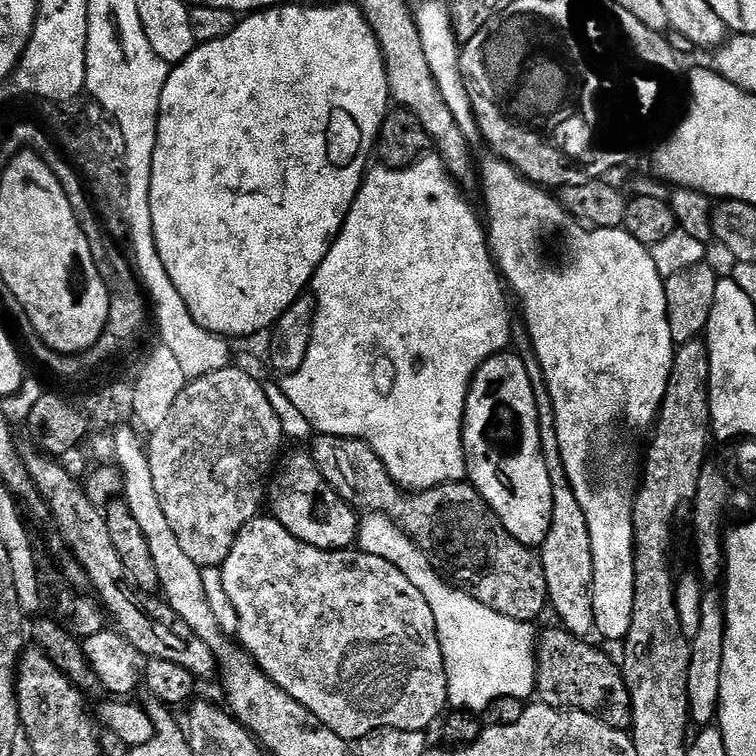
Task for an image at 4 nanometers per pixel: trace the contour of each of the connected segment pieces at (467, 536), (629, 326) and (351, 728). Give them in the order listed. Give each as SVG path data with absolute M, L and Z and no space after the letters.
M317 435L311 444L312 457L334 491L357 510L365 508L365 513L388 516L393 520L424 551L436 571L453 588L470 594L470 598L482 602L482 606L490 606L490 610L498 610L498 614L506 618L536 622L543 614L544 608L546 612L549 607L548 587L539 551L518 542L518 538L514 538L514 534L510 534L510 530L502 526L498 514L494 514L494 510L480 497L480 491L473 488L471 483L457 482L434 486L425 492L405 492L396 485L382 458L378 458L378 454L367 440L351 440L348 436Z
M491 158L491 159L492 159L492 160L488 160L488 161L486 161L486 162L485 162L485 164L483 164L483 163L481 163L481 164L480 164L480 165L479 165L479 168L478 168L478 180L479 180L479 183L480 183L480 184L481 184L481 185L482 185L482 184L483 184L483 183L484 183L484 208L485 208L485 210L486 210L486 211L488 211L488 220L487 220L487 216L486 216L486 235L487 235L487 238L488 238L488 247L489 247L489 249L490 249L490 251L491 251L491 253L492 253L492 259L493 259L493 260L495 260L495 262L496 262L496 267L497 267L497 269L498 269L498 271L499 271L499 273L500 273L500 275L501 275L501 277L502 277L502 279L503 279L503 281L504 281L504 283L505 283L505 285L507 285L507 287L508 287L508 288L509 288L509 289L510 289L510 292L511 292L511 295L512 295L512 296L513 296L513 297L514 297L514 300L515 300L515 296L514 296L514 295L516 295L516 300L517 300L517 302L518 302L518 303L520 303L520 308L521 308L521 310L522 310L522 311L524 311L524 324L525 324L525 325L524 325L524 324L523 324L523 327L524 327L524 328L525 328L525 329L526 329L526 331L527 331L527 333L528 333L528 343L529 343L529 345L530 345L530 352L531 352L531 355L532 355L532 356L533 356L533 357L534 357L534 359L535 359L535 360L536 360L536 361L538 361L538 363L540 363L540 365L541 365L541 366L542 366L542 374L543 374L543 375L544 375L544 377L545 377L545 378L546 378L546 386L547 386L547 387L548 387L548 393L549 393L549 394L550 394L550 402L554 402L554 420L555 420L555 425L556 425L556 426L558 426L558 442L559 442L559 449L560 449L560 450L562 450L562 462L563 462L563 463L565 463L565 465L566 465L566 474L567 474L567 475L568 475L568 477L569 477L569 478L570 478L570 486L574 486L574 494L575 494L575 495L576 495L576 497L577 497L577 498L578 498L578 506L582 506L582 514L586 514L586 522L587 522L587 523L588 523L588 525L589 525L589 526L590 526L590 538L591 538L591 539L592 539L592 553L593 553L593 554L594 554L594 582L593 582L593 583L592 583L592 601L593 601L593 602L594 602L594 616L595 616L595 618L596 618L596 632L597 632L597 633L599 633L599 635L601 635L601 634L602 634L602 635L604 635L604 636L605 636L605 638L606 638L606 639L608 639L608 640L617 640L617 642L620 642L620 641L623 641L623 640L624 640L624 639L625 639L625 637L627 637L627 635L628 635L628 631L629 631L629 630L630 630L630 624L631 624L631 622L632 622L632 615L633 615L633 614L634 614L634 554L635 554L635 553L636 553L636 522L635 522L635 520L634 520L634 514L635 514L635 513L636 513L636 498L637 498L637 495L638 495L638 493L639 493L639 491L640 491L640 489L641 489L641 487L642 487L642 448L641 448L641 452L640 452L640 439L642 439L642 438L643 438L643 436L644 436L644 435L646 435L646 436L645 436L645 437L647 437L647 436L648 436L648 435L649 435L649 433L651 433L651 432L652 432L652 431L653 431L653 428L654 428L654 425L655 425L655 423L656 423L656 421L657 421L657 419L658 419L658 417L659 417L659 415L660 415L660 403L662 403L662 401L663 401L663 400L664 400L664 395L665 395L665 394L666 394L666 386L667 386L667 385L668 385L668 383L669 383L669 382L670 382L670 370L671 370L671 369L672 369L672 358L673 358L673 355L674 355L674 345L673 345L673 342L672 342L672 335L671 335L671 334L670 334L670 322L669 322L669 321L668 321L668 311L667 311L667 310L666 310L666 294L665 294L665 293L664 293L664 280L663 280L663 279L662 279L662 278L661 278L661 277L660 277L660 275L659 275L659 274L658 274L658 270L657 270L657 269L656 269L656 267L655 267L655 266L654 266L654 258L653 258L653 257L652 257L652 253L651 253L651 251L649 251L649 249L648 249L648 248L647 248L647 247L646 247L646 246L645 246L645 244L643 244L643 243L642 243L642 242L638 242L638 241L637 241L637 240L635 240L635 239L634 239L634 237L632 237L632 235L630 235L630 233L629 233L629 232L625 232L625 231L624 231L624 229L623 229L623 228L593 228L593 229L591 229L591 228L589 228L589 227L587 227L587 226L585 226L585 225L583 225L583 224L581 224L581 223L580 223L580 221L579 221L579 220L575 220L575 219L574 219L574 217L572 217L572 215L571 215L571 214L569 214L569 213L568 213L568 212L567 212L567 210L565 210L565 209L564 209L564 207L563 207L563 206L561 206L561 205L560 205L560 201L559 201L559 199L557 199L557 197L556 197L556 196L555 196L555 195L553 195L553 193L552 193L552 192L551 192L551 191L548 191L548 190L545 190L545 189L543 189L543 188L541 188L541 187L540 187L540 185L539 185L539 184L533 184L533 183L532 183L532 181L530 181L530 180L526 180L526 179L524 179L524 177L523 177L523 176L521 176L521 175L520 175L520 171L519 171L519 170L518 170L518 169L517 169L517 168L515 168L515 166L514 166L514 165L513 165L513 164L508 164L508 163L507 163L507 162L505 162L505 161L504 161L504 160L502 160L502 159L499 159L499 158Z
M261 514L240 531L230 554L219 569L222 574L222 586L226 586L226 598L230 598L234 610L238 610L238 630L235 635L240 647L278 687L286 690L290 698L302 702L302 706L306 706L306 710L310 710L314 718L330 726L334 734L349 742L358 742L366 734L383 728L423 732L431 729L430 726L436 719L441 719L448 704L448 683L440 635L434 622L434 610L430 610L430 602L422 594L422 590L418 590L418 586L414 586L414 582L410 582L410 578L406 578L406 574L398 570L398 566L390 566L386 558L374 558L374 554L366 554L359 550L327 552L318 546L310 546L294 538L294 534L290 534L290 530L286 530L286 526L282 526L282 522L278 522L275 516Z

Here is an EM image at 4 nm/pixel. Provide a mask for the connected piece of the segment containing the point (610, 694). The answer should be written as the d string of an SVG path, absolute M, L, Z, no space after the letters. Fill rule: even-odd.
M555 626L538 640L535 695L551 708L588 712L604 724L621 730L631 729L632 703L621 665L599 652L587 639L577 638Z

